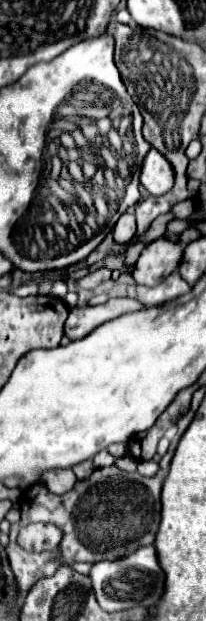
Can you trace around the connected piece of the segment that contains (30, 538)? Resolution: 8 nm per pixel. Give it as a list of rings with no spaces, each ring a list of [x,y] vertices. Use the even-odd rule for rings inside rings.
[[[32,523],[22,527],[18,533],[18,545],[26,551],[56,549],[58,543],[60,543],[60,529],[54,529],[54,525],[48,523]]]

